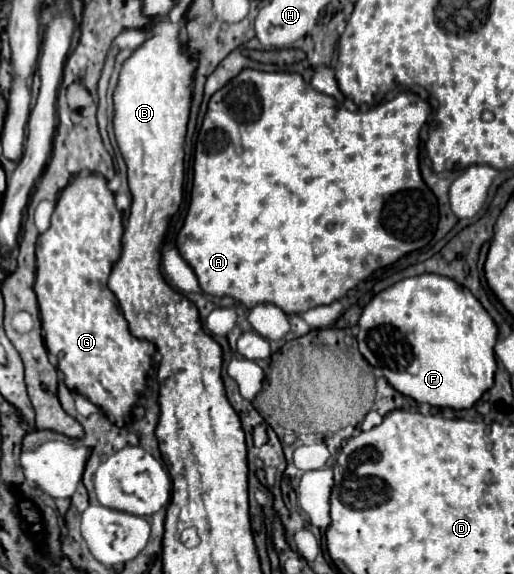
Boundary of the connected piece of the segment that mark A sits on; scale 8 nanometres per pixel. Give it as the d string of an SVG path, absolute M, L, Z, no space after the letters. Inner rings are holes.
M255 69L241 71L211 97L207 119L203 121L199 139L195 143L191 205L183 229L177 235L177 249L181 257L193 267L203 293L215 297L229 295L249 309L261 303L273 303L287 315L299 315L313 307L339 301L359 281L371 277L373 271L387 267L399 261L403 255L429 245L439 223L437 199L425 185L419 171L419 131L425 125L429 113L431 105L415 93L399 93L391 101L367 111L349 111L341 107L333 97L317 93L299 73L265 73ZM213 111L217 111L217 115L225 115L219 117L221 123L215 123L215 119L211 117Z

